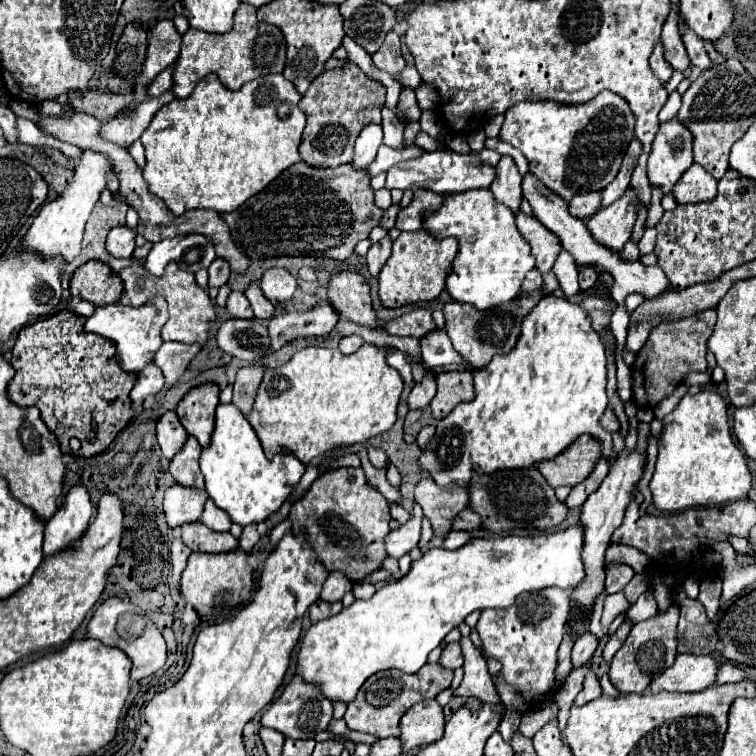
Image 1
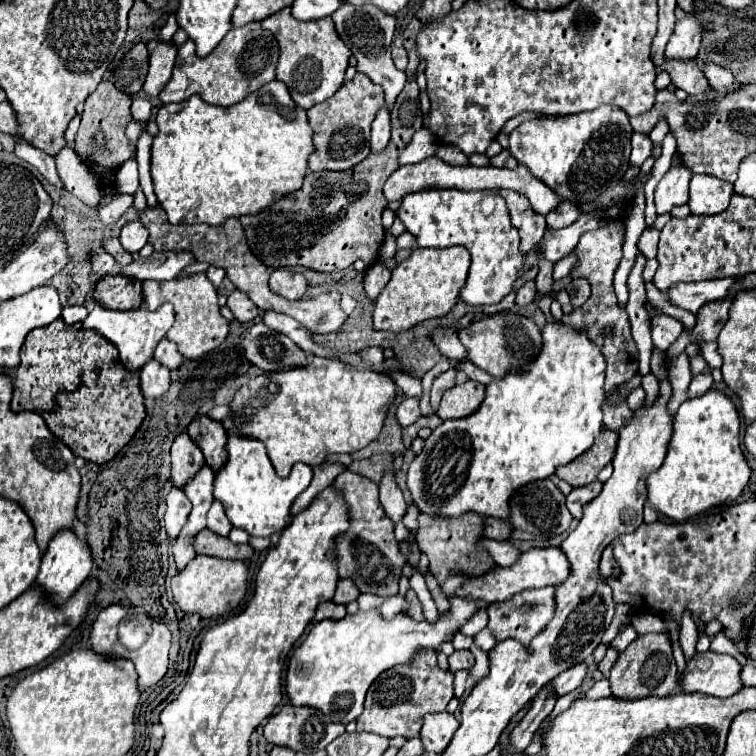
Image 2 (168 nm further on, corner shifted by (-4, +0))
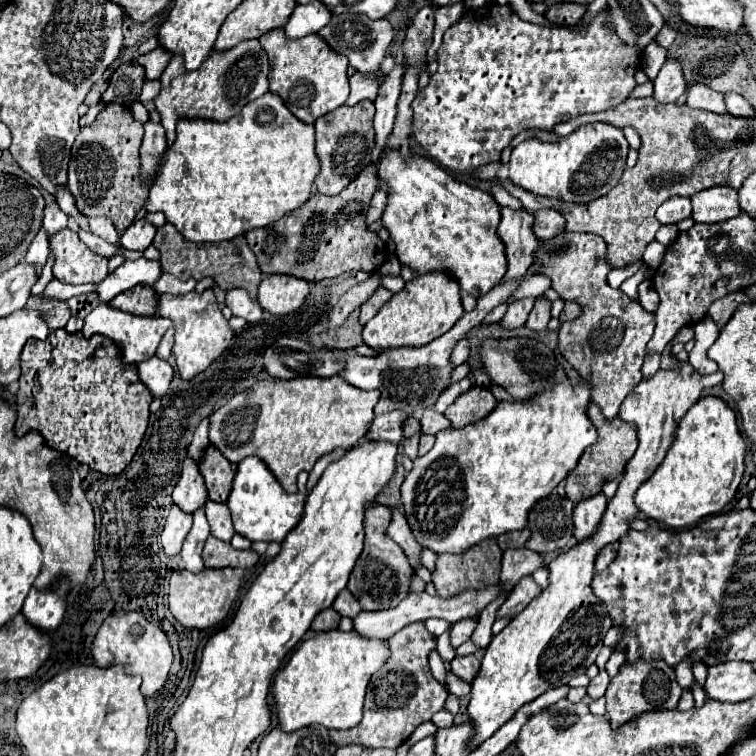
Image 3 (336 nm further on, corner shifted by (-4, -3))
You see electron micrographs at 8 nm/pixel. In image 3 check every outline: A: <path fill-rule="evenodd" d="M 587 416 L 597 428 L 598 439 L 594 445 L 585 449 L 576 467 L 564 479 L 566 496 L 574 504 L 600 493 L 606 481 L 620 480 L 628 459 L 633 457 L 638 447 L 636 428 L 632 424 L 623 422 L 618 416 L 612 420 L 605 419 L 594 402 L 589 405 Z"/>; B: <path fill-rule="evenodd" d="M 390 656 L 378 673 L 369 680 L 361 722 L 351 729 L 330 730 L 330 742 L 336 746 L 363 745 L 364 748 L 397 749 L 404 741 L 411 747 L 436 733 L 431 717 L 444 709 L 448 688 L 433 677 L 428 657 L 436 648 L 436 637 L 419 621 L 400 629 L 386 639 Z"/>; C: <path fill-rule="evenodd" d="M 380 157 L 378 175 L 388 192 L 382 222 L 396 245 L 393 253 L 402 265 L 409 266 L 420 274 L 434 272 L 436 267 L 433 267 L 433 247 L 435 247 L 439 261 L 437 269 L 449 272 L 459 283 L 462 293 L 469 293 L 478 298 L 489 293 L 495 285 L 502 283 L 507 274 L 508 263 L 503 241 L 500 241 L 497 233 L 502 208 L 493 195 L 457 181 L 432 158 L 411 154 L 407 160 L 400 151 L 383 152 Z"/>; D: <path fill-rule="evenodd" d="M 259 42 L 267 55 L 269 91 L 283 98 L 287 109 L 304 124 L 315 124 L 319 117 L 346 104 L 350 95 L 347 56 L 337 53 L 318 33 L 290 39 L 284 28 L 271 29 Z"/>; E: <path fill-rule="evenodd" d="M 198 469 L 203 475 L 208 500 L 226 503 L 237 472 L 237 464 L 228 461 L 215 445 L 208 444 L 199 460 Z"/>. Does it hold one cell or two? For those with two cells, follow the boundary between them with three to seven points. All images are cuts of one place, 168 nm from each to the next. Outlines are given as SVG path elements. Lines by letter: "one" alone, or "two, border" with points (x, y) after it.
A: one
B: two, border (430, 721), (425, 720), (422, 722), (405, 741)
C: one
D: one
E: one

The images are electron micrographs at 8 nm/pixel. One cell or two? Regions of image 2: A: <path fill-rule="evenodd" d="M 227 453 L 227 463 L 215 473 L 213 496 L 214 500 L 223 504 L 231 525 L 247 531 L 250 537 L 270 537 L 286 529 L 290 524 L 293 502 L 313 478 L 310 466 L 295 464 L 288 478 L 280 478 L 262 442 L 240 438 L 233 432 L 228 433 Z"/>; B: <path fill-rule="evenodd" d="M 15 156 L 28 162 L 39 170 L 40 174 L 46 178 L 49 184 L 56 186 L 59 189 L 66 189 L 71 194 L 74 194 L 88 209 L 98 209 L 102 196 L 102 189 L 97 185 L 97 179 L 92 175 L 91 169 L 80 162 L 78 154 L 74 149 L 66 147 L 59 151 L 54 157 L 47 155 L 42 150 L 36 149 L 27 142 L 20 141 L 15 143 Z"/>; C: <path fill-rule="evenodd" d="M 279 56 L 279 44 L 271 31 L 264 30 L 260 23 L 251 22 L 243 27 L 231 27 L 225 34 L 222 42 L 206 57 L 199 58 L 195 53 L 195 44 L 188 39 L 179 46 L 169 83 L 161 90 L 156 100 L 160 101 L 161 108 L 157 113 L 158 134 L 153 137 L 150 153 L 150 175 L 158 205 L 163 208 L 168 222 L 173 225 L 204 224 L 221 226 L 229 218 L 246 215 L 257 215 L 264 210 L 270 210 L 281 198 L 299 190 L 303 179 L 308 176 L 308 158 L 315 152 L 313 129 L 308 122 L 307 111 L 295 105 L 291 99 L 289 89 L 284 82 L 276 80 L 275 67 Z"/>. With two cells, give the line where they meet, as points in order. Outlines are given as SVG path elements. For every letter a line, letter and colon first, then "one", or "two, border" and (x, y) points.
A: one
B: two, border (54, 157), (56, 171), (64, 188)
C: two, border (275, 80), (227, 107), (208, 103), (196, 93), (181, 101), (161, 104)

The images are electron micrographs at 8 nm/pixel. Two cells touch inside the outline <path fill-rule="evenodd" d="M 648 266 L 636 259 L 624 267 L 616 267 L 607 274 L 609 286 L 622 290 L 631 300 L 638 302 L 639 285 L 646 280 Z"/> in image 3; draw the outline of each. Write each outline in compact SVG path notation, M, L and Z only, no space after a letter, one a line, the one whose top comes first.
M636 259L624 267L613 268L612 271L607 274L609 286L614 289L619 289L625 279L628 279L628 277L635 275L637 271L645 266L646 264L644 261L642 261L642 259Z
M647 265L645 267L642 267L639 271L637 271L637 273L635 273L635 275L632 275L631 277L628 277L628 279L625 279L619 288L627 295L627 297L635 302L638 302L639 285L646 280L647 269Z

